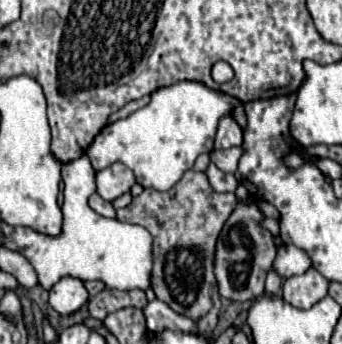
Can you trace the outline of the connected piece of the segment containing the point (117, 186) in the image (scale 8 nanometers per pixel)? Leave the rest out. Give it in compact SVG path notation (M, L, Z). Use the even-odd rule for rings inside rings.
M115 162L109 168L97 172L97 194L107 202L113 202L115 198L129 192L133 184L135 184L133 172L121 162Z

